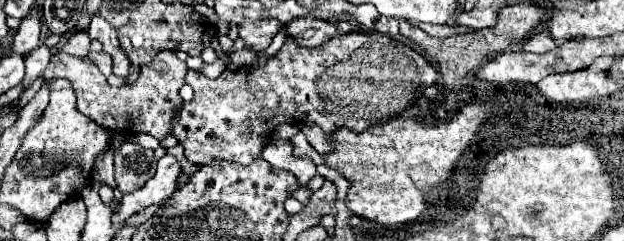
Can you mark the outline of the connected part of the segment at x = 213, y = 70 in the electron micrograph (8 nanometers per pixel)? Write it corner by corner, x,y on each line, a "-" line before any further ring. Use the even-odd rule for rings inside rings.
217,58
211,64
204,64
204,66
202,67
200,71
206,77
210,79
216,79
222,74
222,72
227,68
229,64
230,64
229,59
224,60
224,59

